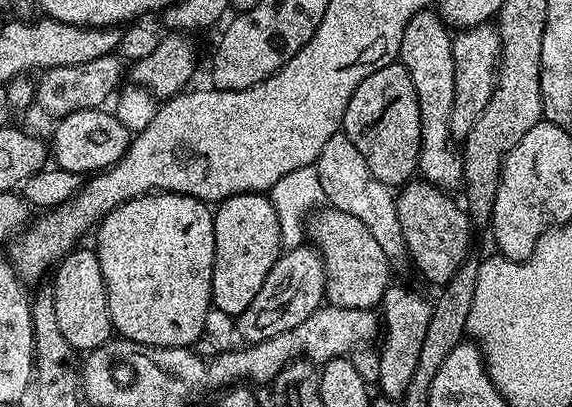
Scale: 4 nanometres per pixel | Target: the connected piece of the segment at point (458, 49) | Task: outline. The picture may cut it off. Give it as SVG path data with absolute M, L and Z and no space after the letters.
M480 22L478 26L462 29L453 40L453 59L455 60L455 104L451 106L451 132L454 139L463 140L471 132L475 120L483 116L493 95L493 89L497 87L501 37L496 25Z

